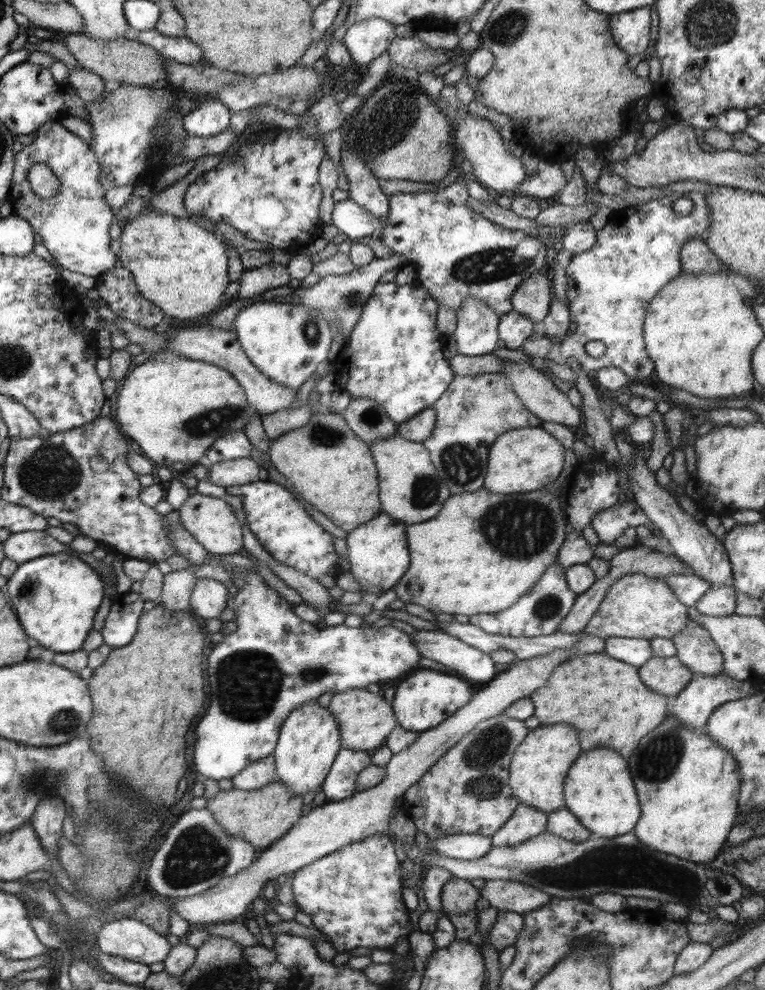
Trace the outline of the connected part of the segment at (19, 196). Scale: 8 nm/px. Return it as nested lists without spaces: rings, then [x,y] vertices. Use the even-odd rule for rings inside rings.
[[[50,121],[33,133],[35,139],[30,144],[24,144],[21,151],[16,155],[16,170],[13,171],[11,203],[13,212],[20,215],[26,222],[31,224],[33,231],[40,234],[42,243],[52,256],[56,265],[60,265],[66,270],[79,272],[84,276],[98,277],[104,275],[116,266],[116,254],[110,250],[110,236],[108,228],[114,220],[112,208],[104,202],[104,188],[98,184],[100,176],[100,163],[90,146],[80,140],[72,131],[64,128],[58,121]],[[34,164],[46,164],[52,172],[60,179],[60,191],[51,199],[38,197],[27,180],[28,171]]]

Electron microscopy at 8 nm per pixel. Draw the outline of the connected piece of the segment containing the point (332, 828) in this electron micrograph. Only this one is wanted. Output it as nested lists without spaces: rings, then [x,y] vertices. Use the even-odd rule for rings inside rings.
[[[580,631],[579,641],[572,648],[555,650],[530,660],[521,660],[518,664],[499,672],[494,679],[488,681],[488,684],[483,685],[481,690],[474,691],[470,702],[459,708],[450,718],[441,722],[439,726],[420,733],[408,748],[393,754],[388,764],[383,767],[385,777],[380,784],[366,790],[358,790],[350,798],[325,802],[323,805],[314,807],[309,814],[302,815],[280,840],[258,853],[257,858],[248,868],[222,879],[220,883],[197,895],[165,899],[168,900],[169,910],[176,911],[192,925],[192,928],[198,928],[201,924],[235,922],[246,912],[248,904],[262,896],[266,883],[275,881],[280,874],[290,876],[315,860],[320,860],[323,856],[328,856],[353,842],[364,840],[367,836],[391,834],[389,824],[398,811],[394,807],[395,801],[401,801],[406,789],[416,784],[430,766],[468,732],[474,730],[479,722],[502,714],[511,704],[514,704],[515,700],[530,697],[534,690],[542,688],[542,684],[548,680],[552,670],[562,660],[568,660],[574,654],[602,652],[604,648],[605,639]]]

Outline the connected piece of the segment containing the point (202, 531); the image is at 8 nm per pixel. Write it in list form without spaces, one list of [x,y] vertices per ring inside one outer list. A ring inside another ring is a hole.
[[[192,491],[180,508],[182,526],[211,554],[234,554],[243,548],[243,533],[240,522],[228,502],[214,496],[204,496]]]

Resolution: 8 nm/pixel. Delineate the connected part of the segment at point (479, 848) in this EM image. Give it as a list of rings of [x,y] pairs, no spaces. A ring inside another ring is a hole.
[[[461,834],[430,840],[428,847],[450,858],[469,861],[486,856],[492,845],[489,836]]]

